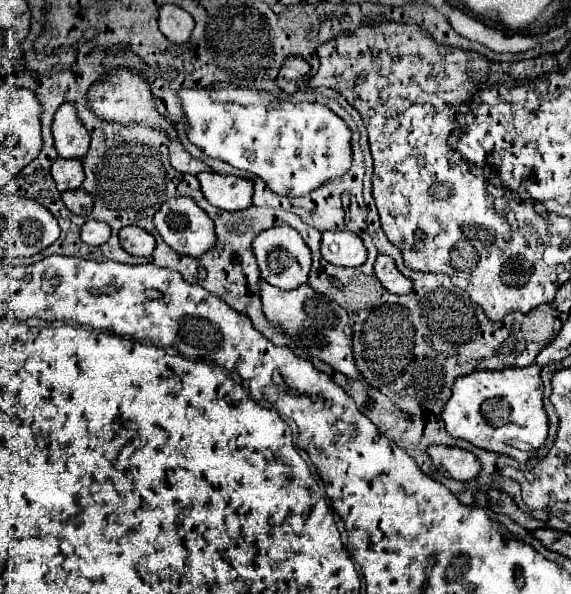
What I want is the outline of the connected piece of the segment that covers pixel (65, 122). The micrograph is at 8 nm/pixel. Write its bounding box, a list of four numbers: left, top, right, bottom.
[53,102,89,160]

